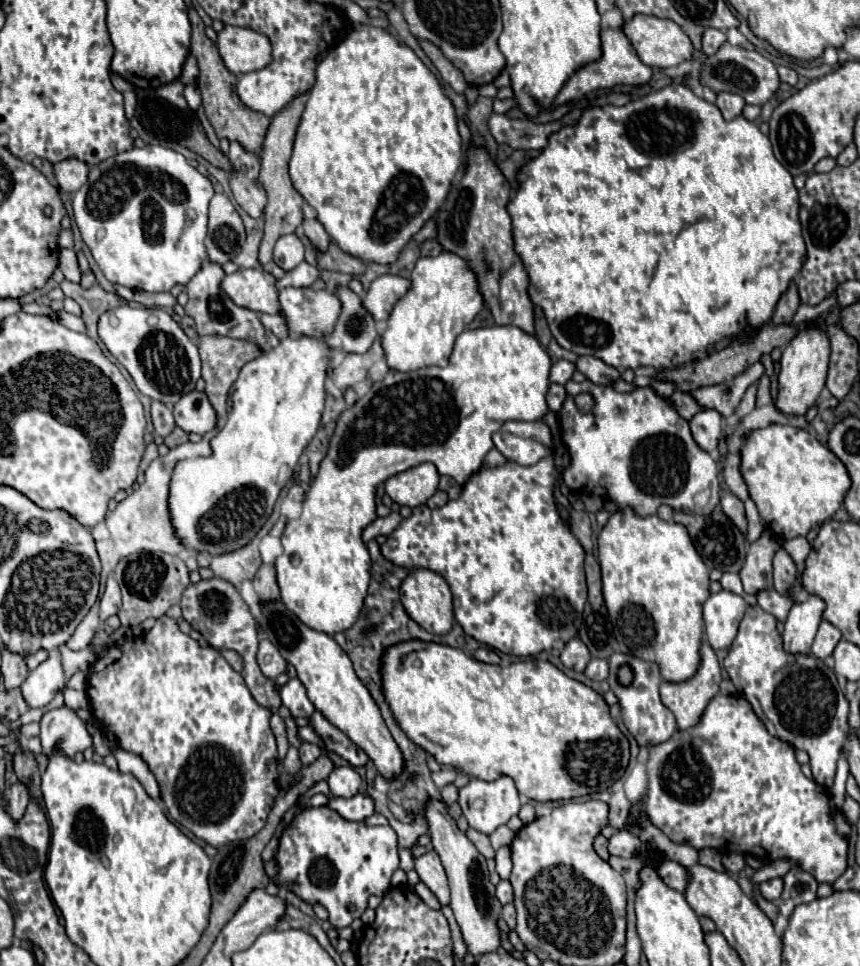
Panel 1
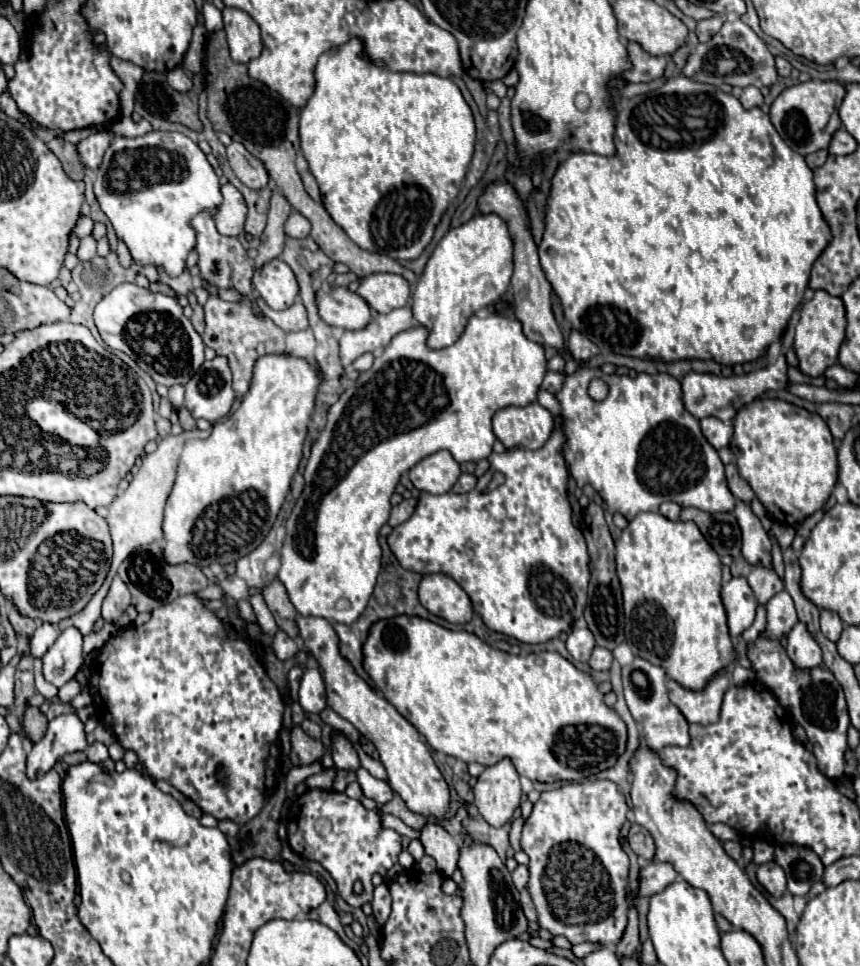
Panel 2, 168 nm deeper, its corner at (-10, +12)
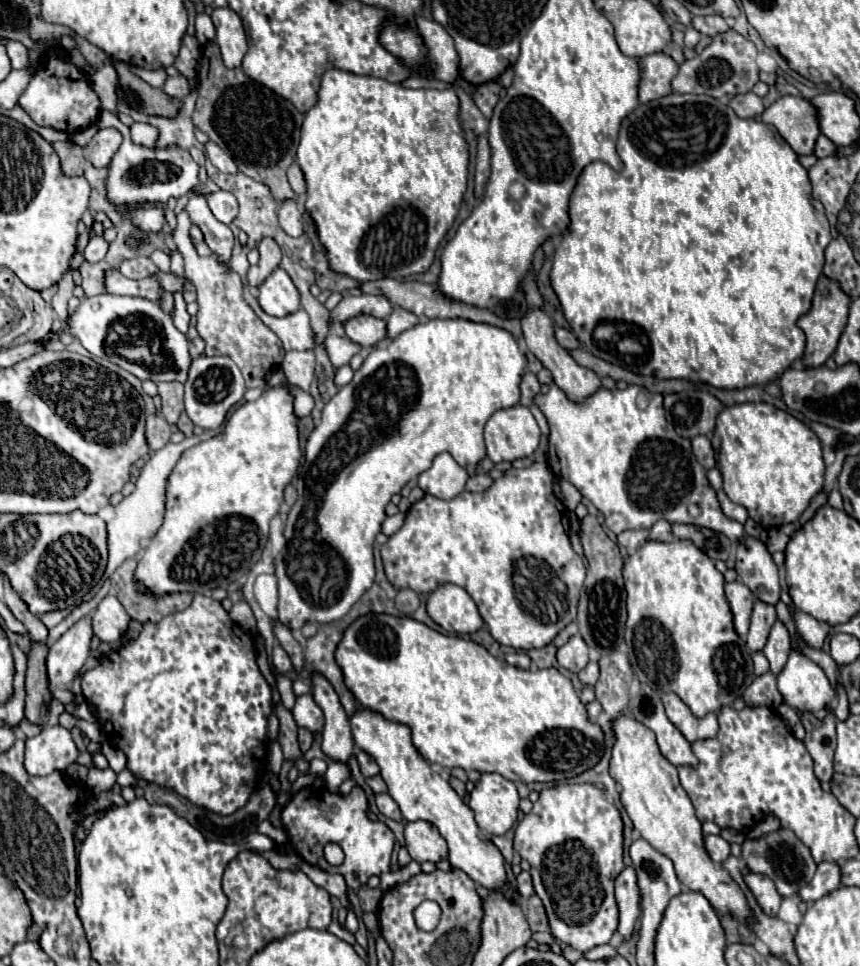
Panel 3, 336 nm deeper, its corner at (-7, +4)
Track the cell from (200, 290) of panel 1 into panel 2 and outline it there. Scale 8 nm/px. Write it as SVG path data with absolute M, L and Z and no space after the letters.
M200 211L192 221L190 227L194 227L196 231L196 251L200 255L198 265L200 265L200 275L202 279L214 283L220 289L238 289L244 297L250 295L250 287L252 287L252 275L254 275L254 267L246 255L246 249L242 247L242 243L238 239L230 239L224 235L218 235L214 219L210 215L210 211Z

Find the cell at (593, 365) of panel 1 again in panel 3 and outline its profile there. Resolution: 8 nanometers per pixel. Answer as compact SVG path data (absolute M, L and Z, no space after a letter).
M555 327L555 337L557 337L557 341L559 341L565 349L569 349L569 351L573 351L573 349L579 349L579 347L581 347L581 343L577 341L577 337L575 337L569 329Z

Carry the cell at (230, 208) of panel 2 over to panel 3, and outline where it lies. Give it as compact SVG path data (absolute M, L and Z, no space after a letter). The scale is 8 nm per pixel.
M217 191L207 197L211 213L225 225L231 225L237 217L237 199L229 191Z

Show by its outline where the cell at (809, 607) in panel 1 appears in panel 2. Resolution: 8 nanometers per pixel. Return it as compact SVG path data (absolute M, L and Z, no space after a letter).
M796 623L794 629L788 633L786 653L790 655L794 667L798 669L810 669L822 665L822 651L808 633L804 623Z

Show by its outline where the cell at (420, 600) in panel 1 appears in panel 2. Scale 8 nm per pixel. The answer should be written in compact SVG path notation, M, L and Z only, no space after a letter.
M426 575L418 589L420 603L448 623L468 623L472 619L472 603L468 593L448 575Z

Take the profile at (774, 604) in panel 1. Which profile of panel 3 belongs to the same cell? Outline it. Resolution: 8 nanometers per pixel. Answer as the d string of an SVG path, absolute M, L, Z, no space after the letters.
M777 619L775 625L771 627L769 639L767 639L765 647L763 647L763 653L769 659L773 673L779 673L779 667L783 667L783 663L787 661L789 651L791 651L789 629L785 627L785 623L781 619Z

